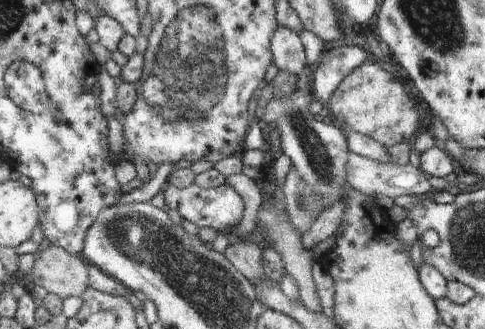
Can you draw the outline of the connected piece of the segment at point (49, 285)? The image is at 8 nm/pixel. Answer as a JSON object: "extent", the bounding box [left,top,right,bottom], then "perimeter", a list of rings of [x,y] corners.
{"extent":[29,246,90,300],"perimeter":[[[49,246],[38,255],[34,261],[29,279],[35,285],[41,285],[46,291],[56,294],[63,300],[71,295],[82,297],[83,293],[90,287],[89,273],[85,259],[70,255],[65,249],[58,246]]]}

